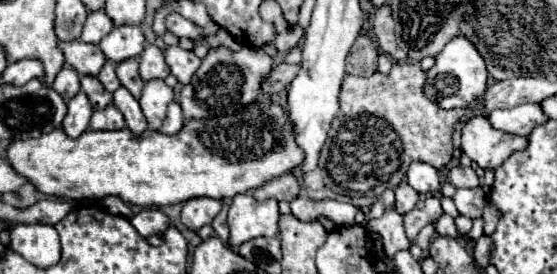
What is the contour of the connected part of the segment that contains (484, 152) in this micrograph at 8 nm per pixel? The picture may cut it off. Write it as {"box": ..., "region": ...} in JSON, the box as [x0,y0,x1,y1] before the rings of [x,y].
{"box":[462,115,526,169],"region":[[[484,115],[472,117],[462,129],[462,151],[482,169],[502,165],[514,151],[526,147],[526,137],[496,131]]]}

